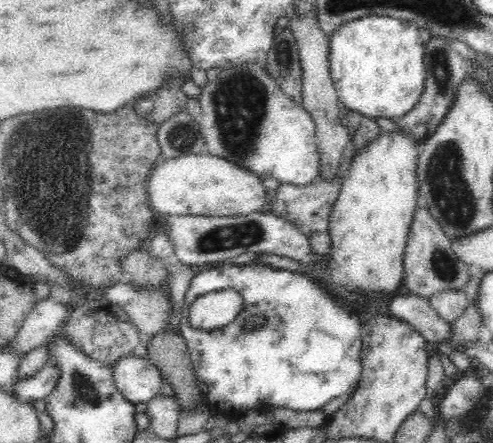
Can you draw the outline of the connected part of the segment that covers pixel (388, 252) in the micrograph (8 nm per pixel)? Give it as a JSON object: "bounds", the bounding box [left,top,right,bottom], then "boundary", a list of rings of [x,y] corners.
{"bounds":[252,126,420,308],"boundary":[[[399,126],[393,132],[378,133],[378,137],[370,143],[366,143],[360,151],[356,152],[350,168],[341,178],[341,190],[337,200],[334,202],[332,213],[329,219],[328,233],[332,238],[331,252],[322,257],[321,263],[325,268],[312,270],[310,266],[303,266],[293,259],[277,256],[274,254],[255,255],[252,263],[264,263],[274,269],[288,269],[303,273],[310,279],[320,279],[330,287],[335,295],[331,295],[336,300],[350,308],[364,295],[364,301],[372,297],[384,297],[392,290],[398,289],[403,282],[403,259],[405,249],[414,219],[415,211],[418,209],[418,148],[420,140],[416,140],[409,131]]]}

